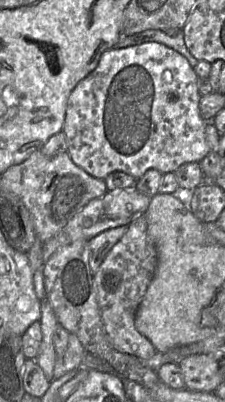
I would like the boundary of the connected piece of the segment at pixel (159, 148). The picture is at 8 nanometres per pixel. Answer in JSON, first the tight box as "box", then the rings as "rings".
{"box":[63,42,209,180],"rings":[[[147,42],[126,48],[111,48],[105,51],[97,67],[72,90],[67,103],[63,131],[67,137],[68,153],[72,161],[93,177],[103,179],[116,171],[125,172],[136,180],[142,177],[149,169],[155,169],[162,174],[175,173],[183,164],[198,162],[209,153],[209,144],[206,139],[206,124],[200,111],[201,94],[198,88],[198,76],[185,56],[176,50],[158,42]]]}

